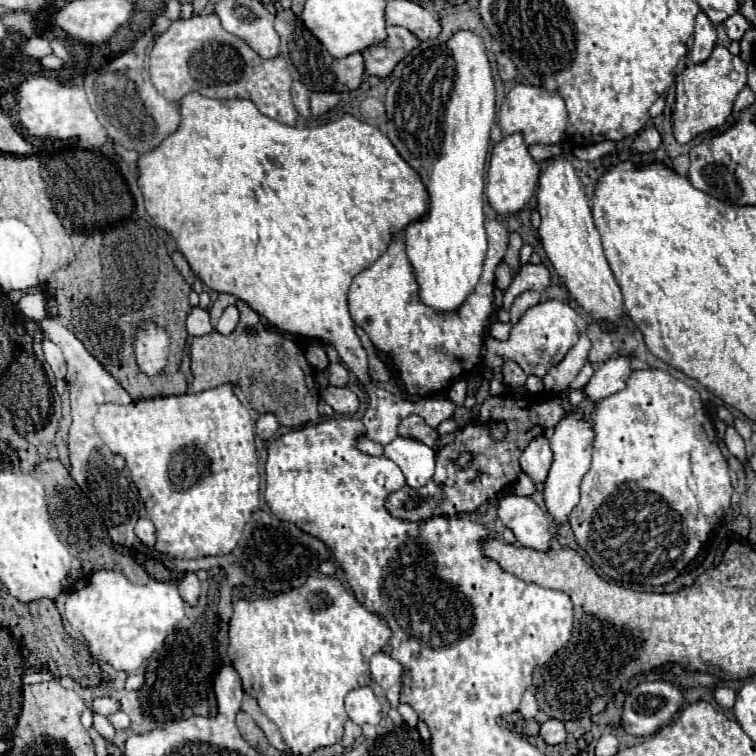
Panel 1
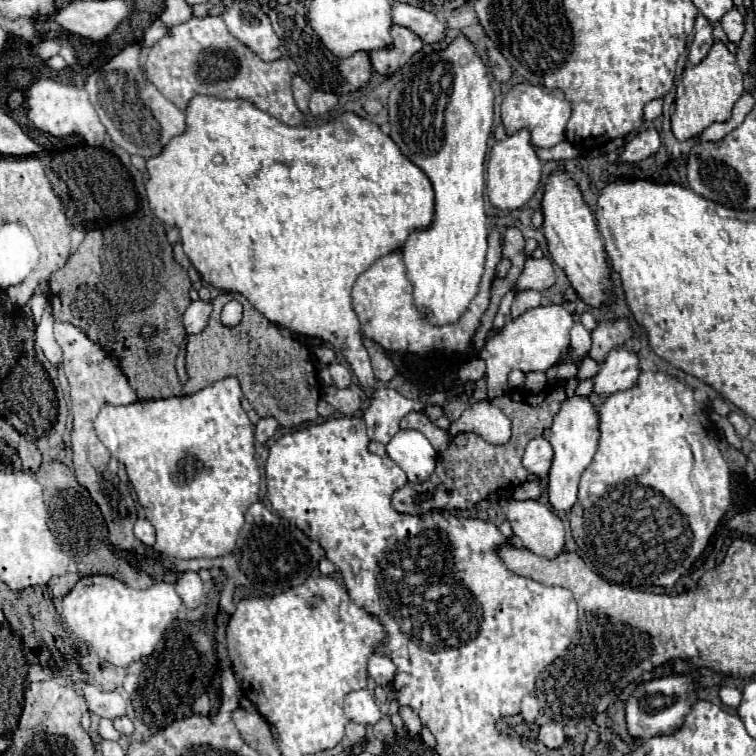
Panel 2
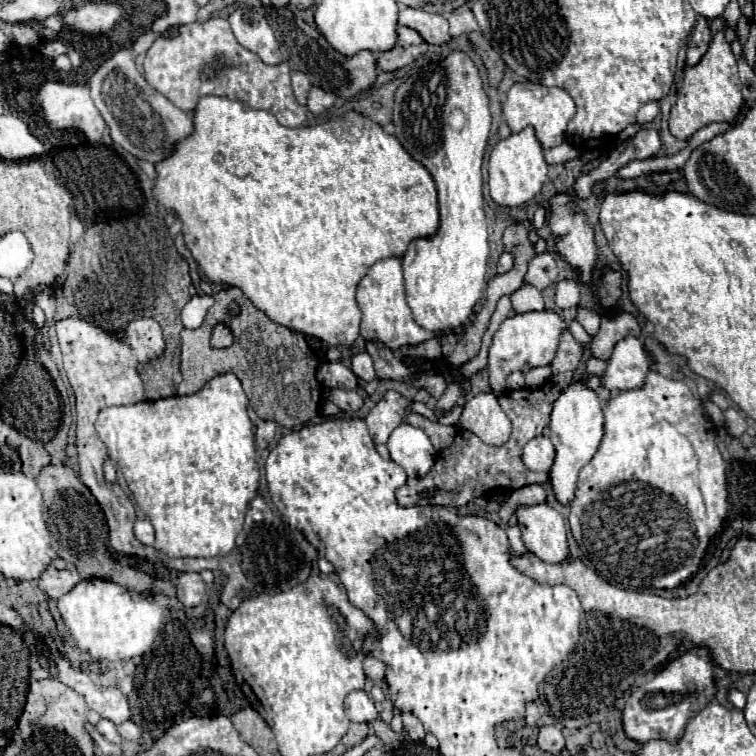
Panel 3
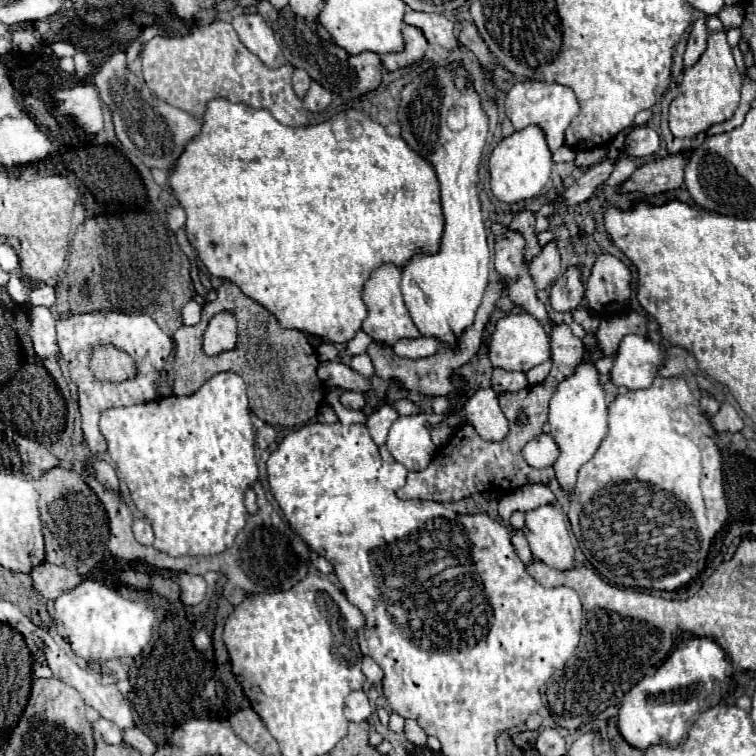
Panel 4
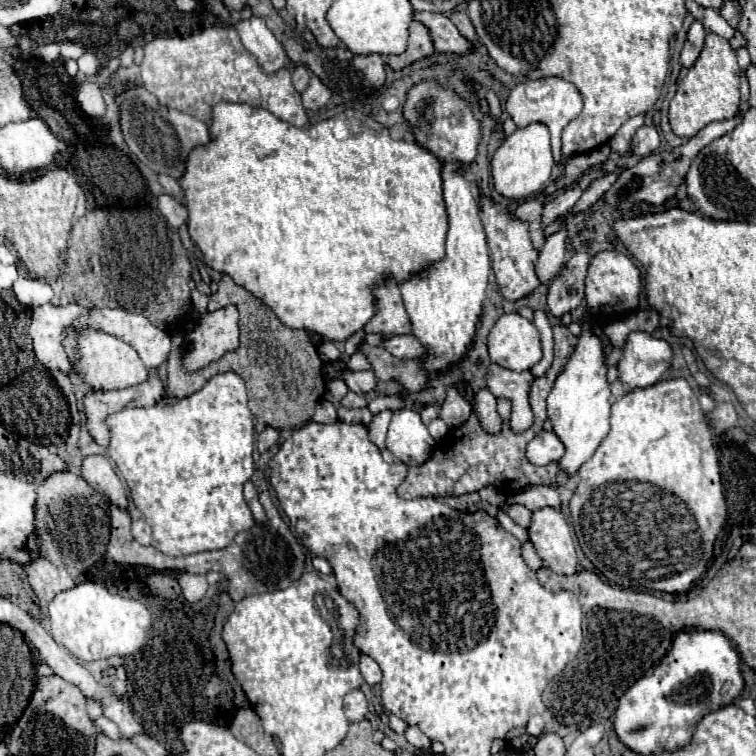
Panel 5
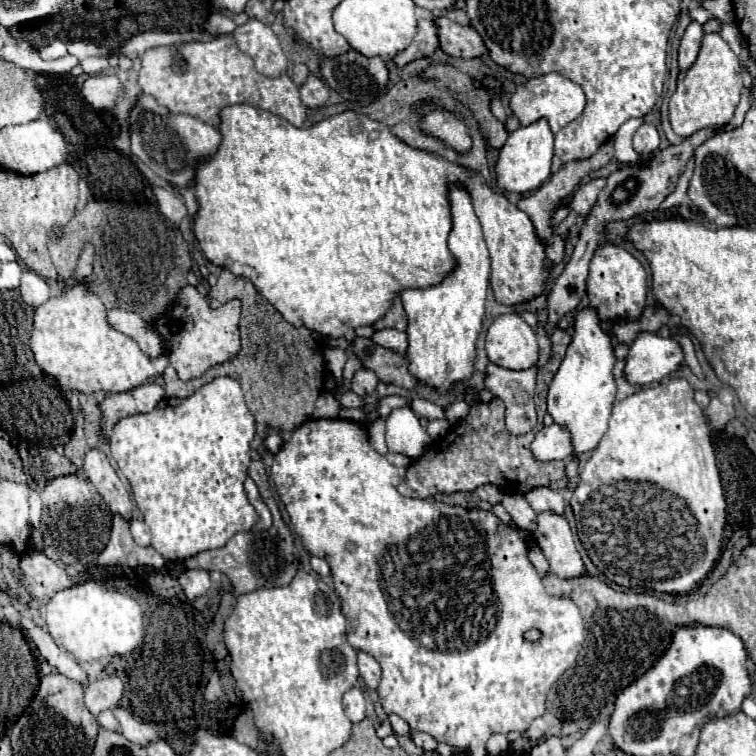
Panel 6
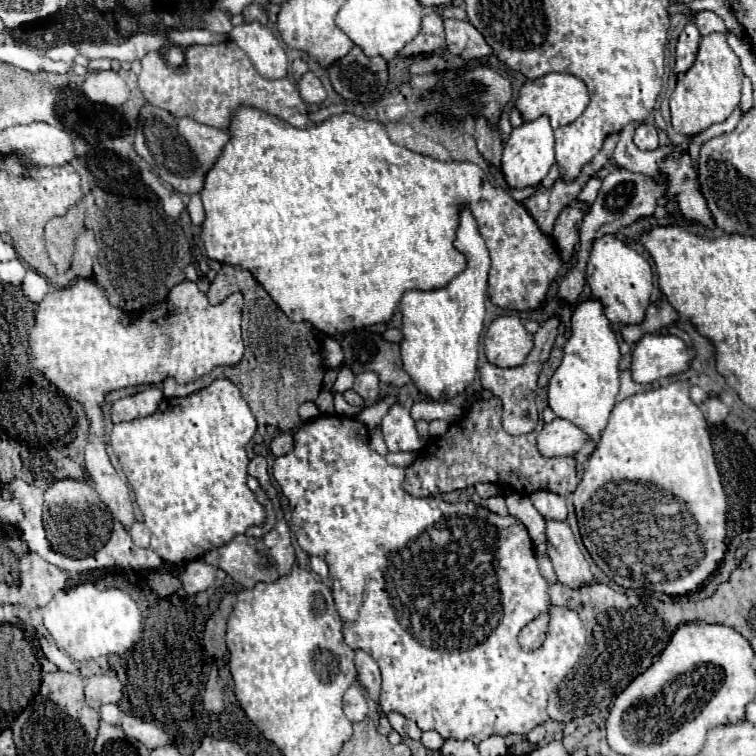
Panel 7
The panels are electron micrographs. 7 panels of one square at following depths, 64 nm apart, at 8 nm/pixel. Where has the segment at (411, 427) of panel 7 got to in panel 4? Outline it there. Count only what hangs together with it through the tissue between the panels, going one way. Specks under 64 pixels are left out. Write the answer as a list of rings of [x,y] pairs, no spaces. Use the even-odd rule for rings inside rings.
[[[434,413],[398,416],[386,440],[386,448],[408,470],[424,470],[434,456],[434,442],[426,428],[427,423],[441,423],[447,414]]]

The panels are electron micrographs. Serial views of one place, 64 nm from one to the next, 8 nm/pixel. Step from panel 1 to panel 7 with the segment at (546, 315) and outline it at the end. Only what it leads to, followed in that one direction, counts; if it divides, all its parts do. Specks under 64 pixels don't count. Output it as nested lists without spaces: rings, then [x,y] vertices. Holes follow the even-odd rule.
[[[516,316],[496,318],[488,326],[488,336],[484,334],[484,352],[494,366],[514,368],[524,364],[532,346],[532,334],[526,332]]]

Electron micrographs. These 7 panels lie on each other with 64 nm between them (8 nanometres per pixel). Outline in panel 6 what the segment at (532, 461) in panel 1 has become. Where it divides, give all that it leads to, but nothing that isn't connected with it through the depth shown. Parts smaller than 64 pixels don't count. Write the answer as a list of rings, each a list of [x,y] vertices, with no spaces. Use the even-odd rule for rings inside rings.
[[[552,424],[552,426],[544,426],[534,442],[532,442],[532,454],[542,460],[564,460],[572,456],[572,438],[570,432],[564,430],[560,424]]]

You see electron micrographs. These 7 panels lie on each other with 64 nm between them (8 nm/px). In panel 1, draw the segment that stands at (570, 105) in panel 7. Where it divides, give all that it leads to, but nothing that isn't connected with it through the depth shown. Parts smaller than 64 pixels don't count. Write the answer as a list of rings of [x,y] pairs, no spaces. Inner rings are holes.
[[[516,84],[504,98],[500,116],[498,116],[498,126],[502,128],[502,134],[514,134],[522,132],[526,138],[526,144],[560,144],[564,140],[564,130],[566,130],[566,120],[568,120],[568,110],[558,92],[548,92],[546,88],[540,86],[530,86],[530,84]]]

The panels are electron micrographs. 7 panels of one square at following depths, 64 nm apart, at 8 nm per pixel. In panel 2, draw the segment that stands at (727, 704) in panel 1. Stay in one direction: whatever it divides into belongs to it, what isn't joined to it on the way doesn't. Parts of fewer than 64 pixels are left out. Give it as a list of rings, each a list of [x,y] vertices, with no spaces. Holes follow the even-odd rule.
[[[722,688],[720,690],[720,698],[722,698],[724,704],[728,704],[732,708],[738,708],[740,700],[742,700],[742,692],[736,690],[736,688]]]

